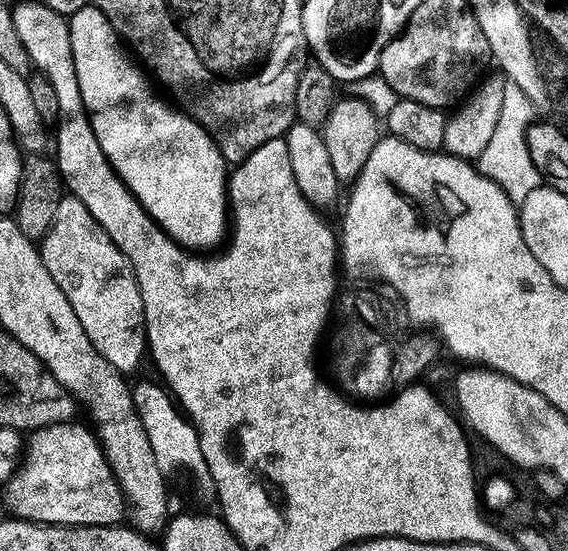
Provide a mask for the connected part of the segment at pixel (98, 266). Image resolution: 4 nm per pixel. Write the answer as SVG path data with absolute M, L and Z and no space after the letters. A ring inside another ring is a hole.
M74 199L60 204L55 221L42 238L41 252L49 275L69 299L93 347L113 368L131 375L145 357L145 326L141 291L126 255L93 219L85 203Z

